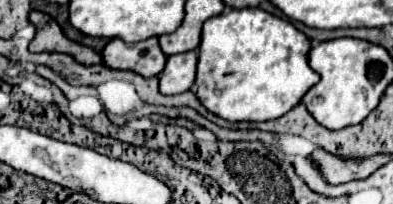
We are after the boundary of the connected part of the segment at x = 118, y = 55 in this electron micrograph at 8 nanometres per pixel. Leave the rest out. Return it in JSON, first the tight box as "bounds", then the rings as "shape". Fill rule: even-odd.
{"bounds":[103,37,167,77],"shape":[[[157,37],[133,43],[113,39],[103,49],[103,63],[113,69],[131,69],[143,77],[155,77],[165,69],[167,55],[161,51]]]}

